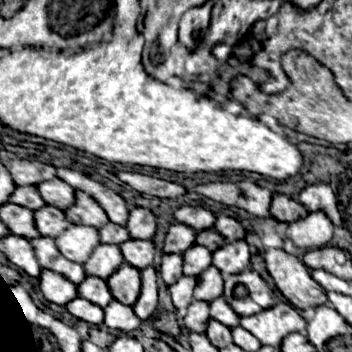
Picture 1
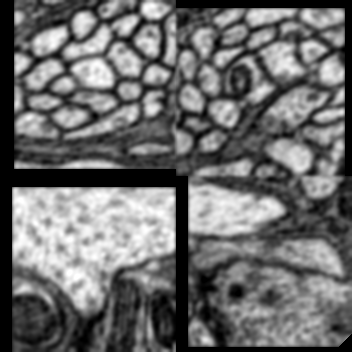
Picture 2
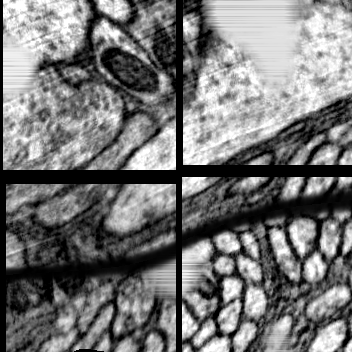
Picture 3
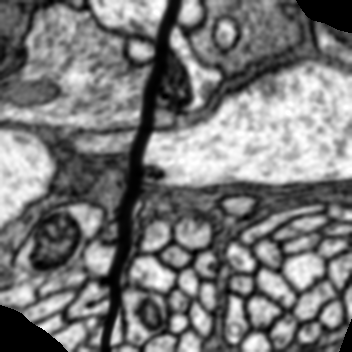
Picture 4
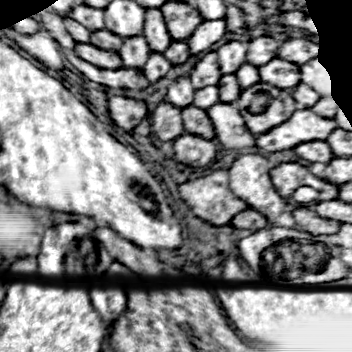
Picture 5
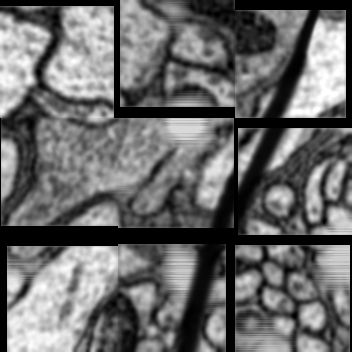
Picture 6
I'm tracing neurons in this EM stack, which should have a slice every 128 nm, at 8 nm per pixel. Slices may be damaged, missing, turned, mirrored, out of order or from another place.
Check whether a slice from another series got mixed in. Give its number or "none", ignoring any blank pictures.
none

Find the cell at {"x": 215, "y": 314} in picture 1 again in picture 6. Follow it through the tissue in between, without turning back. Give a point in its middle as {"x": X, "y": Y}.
{"x": 284, "y": 326}

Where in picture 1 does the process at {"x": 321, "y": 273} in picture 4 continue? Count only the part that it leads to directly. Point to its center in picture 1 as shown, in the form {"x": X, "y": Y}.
{"x": 75, "y": 244}

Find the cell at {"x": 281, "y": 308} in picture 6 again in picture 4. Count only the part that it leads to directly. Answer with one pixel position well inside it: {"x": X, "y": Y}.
{"x": 177, "y": 302}

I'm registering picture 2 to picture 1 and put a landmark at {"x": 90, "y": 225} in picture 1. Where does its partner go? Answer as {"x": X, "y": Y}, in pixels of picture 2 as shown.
{"x": 112, "y": 103}

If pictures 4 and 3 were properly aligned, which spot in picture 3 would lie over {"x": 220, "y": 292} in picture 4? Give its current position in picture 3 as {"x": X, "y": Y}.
{"x": 277, "y": 237}

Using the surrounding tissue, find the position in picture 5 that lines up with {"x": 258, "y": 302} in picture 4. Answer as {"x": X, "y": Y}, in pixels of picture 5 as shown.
{"x": 180, "y": 51}

